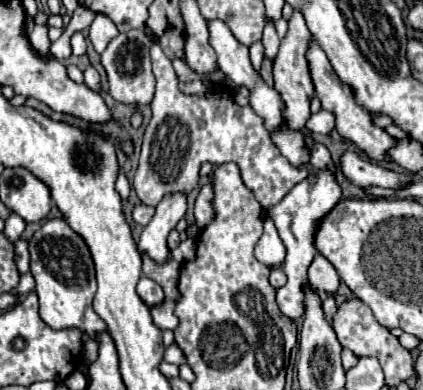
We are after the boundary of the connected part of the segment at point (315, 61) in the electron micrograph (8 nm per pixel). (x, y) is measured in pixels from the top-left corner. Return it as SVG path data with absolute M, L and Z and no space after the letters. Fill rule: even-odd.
M312 41L310 49L308 49L308 63L310 63L310 73L312 73L312 81L314 81L314 87L316 87L316 97L320 99L322 103L322 109L324 111L332 111L336 115L336 131L352 141L354 145L358 145L362 151L366 151L374 161L382 161L382 159L388 159L388 149L396 143L384 129L376 127L372 123L372 115L366 111L366 109L360 109L360 105L356 105L354 97L352 97L352 89L348 89L348 85L344 85L334 69L330 67L330 61L326 57L326 53L320 49L320 45L316 41Z

